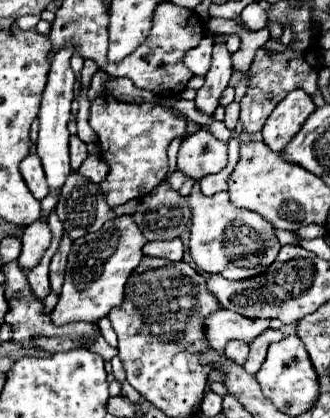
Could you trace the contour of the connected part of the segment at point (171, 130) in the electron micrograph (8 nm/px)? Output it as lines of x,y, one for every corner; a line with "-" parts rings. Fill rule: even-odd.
100,95
90,105
88,123
96,131
100,155
108,163
108,177
100,183
100,187
106,195
108,205
116,207
116,205
124,205
132,199
136,199
136,201
142,199
144,195
148,195
154,187
158,187
166,179
166,175
168,175
166,149
174,139
182,139
186,135
188,119
174,115
170,109
164,109
158,103
140,103
140,105
136,105
136,103
122,103
112,95

